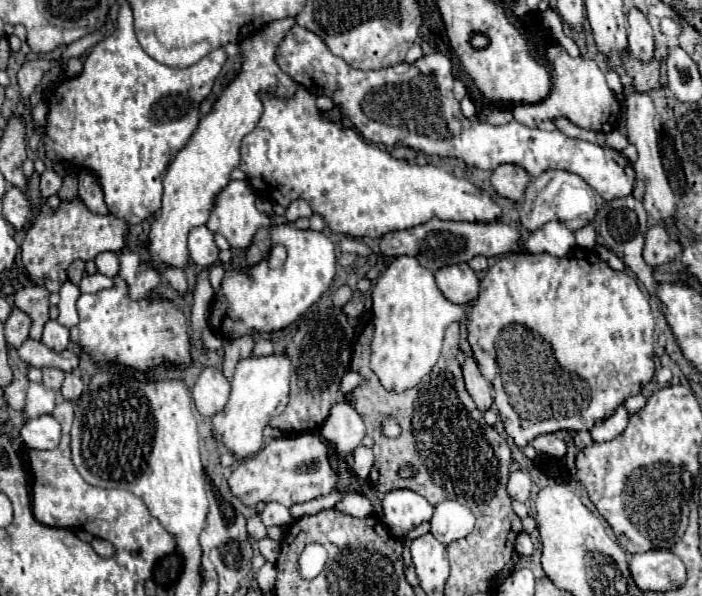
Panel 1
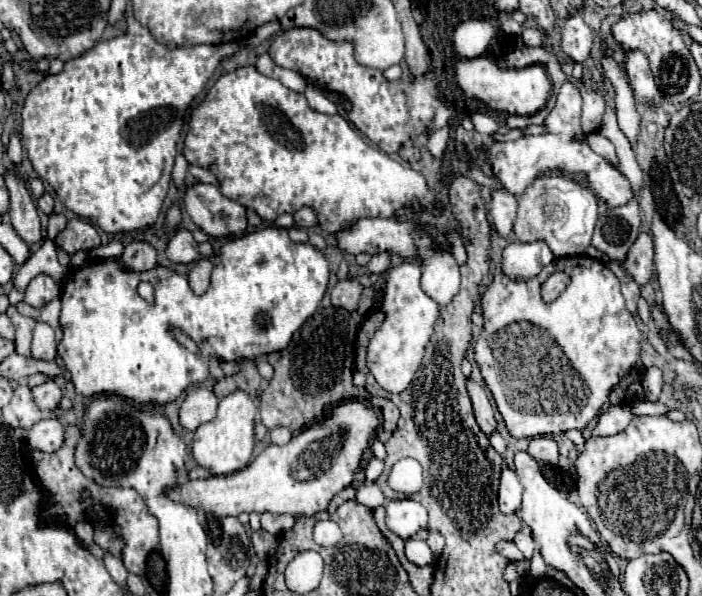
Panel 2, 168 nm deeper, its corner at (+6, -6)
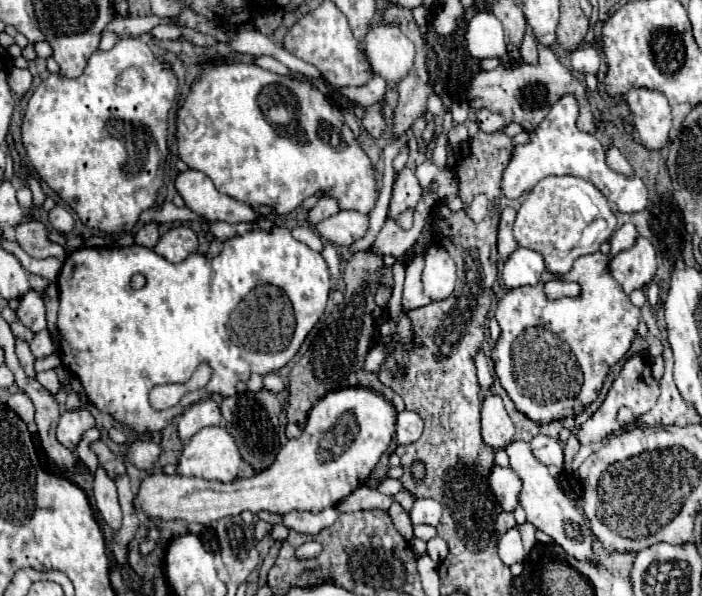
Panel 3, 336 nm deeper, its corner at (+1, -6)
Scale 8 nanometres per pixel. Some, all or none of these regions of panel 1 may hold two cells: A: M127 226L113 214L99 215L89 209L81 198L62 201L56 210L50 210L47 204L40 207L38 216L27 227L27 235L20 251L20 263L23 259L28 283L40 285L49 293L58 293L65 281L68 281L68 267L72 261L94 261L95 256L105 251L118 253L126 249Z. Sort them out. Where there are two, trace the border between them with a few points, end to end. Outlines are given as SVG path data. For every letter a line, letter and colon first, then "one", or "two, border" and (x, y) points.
A: one

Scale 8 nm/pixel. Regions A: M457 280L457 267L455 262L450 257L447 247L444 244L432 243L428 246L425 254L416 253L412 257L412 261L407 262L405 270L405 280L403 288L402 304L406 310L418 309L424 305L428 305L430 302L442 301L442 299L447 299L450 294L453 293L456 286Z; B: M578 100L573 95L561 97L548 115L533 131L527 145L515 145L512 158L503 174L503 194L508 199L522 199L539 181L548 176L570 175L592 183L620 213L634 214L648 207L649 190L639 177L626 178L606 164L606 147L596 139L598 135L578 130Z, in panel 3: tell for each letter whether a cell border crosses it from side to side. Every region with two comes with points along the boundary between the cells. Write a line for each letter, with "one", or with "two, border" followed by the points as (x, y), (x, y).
A: two, border (424, 255), (420, 279), (422, 291), (431, 301)
B: one

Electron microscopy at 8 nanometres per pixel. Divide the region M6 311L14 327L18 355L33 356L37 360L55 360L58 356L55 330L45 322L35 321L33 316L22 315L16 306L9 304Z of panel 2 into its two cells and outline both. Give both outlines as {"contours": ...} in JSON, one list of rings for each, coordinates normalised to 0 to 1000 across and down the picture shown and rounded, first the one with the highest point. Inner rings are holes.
{"contours":[[[[13,510],[9,522],[9,527],[13,530],[16,544],[20,549],[23,591],[33,599],[46,597],[46,562],[54,540],[50,539],[47,530],[41,532],[31,529],[27,520],[24,520],[23,513],[20,515]]],[[[54,540],[46,562],[44,594],[53,604],[78,604],[83,579],[78,554],[64,540]]]]}

